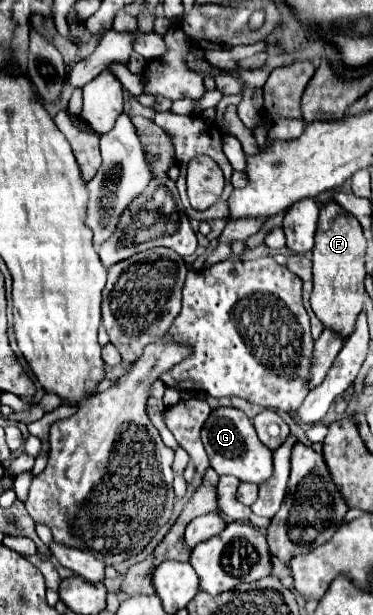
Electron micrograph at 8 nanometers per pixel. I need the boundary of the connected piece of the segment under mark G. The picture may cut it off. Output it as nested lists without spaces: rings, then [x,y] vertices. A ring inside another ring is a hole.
[[[237,408],[213,410],[203,426],[201,438],[203,438],[205,452],[209,456],[211,468],[219,476],[229,474],[229,476],[239,478],[241,482],[251,482],[251,484],[261,484],[271,476],[273,452],[261,446],[261,440],[257,438],[257,432],[253,430],[253,422],[247,418],[243,410],[237,410]]]

